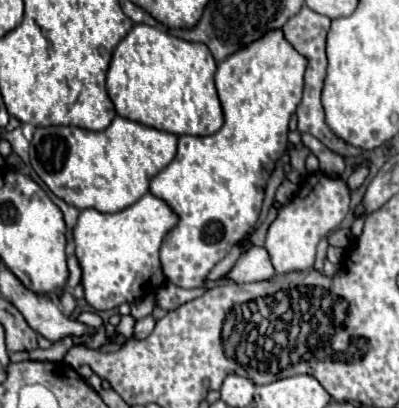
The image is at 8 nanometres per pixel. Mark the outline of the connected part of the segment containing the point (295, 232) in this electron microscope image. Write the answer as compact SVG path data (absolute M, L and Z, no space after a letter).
M322 172L310 174L300 186L296 198L278 210L276 220L266 234L266 250L270 254L276 274L288 274L294 270L310 270L316 258L316 246L320 238L328 236L340 226L350 208L350 194L340 178L328 178Z

